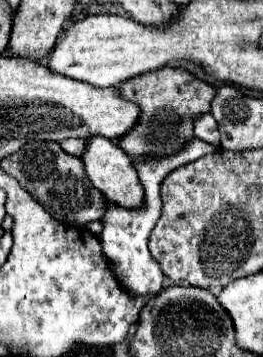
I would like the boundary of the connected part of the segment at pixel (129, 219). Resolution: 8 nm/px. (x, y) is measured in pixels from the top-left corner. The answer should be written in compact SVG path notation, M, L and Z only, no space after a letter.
M191 139L189 141L189 147L185 147L185 151L181 153L181 155L173 155L173 159L159 159L157 163L153 163L151 159L143 159L141 163L135 163L137 165L137 169L139 169L139 179L141 179L141 183L143 183L143 189L145 189L145 207L141 209L141 211L129 211L129 209L123 209L123 207L119 207L119 205L115 205L115 203L107 203L107 213L105 213L105 217L103 217L103 223L105 223L105 227L103 227L103 233L99 235L99 239L101 239L101 245L103 245L103 253L107 255L107 259L113 263L113 269L117 269L117 277L121 277L121 285L131 293L131 295L147 295L147 293L157 293L157 291L161 291L161 287L163 287L163 273L161 273L161 267L159 267L159 263L153 259L153 255L151 255L151 251L149 251L149 247L147 247L147 243L149 243L149 235L151 235L151 231L153 231L153 227L155 227L155 223L157 223L157 219L161 217L161 207L163 207L163 201L161 201L161 183L163 183L163 179L171 173L171 171L175 171L175 169L179 169L179 167L183 167L183 165L187 165L187 163L191 163L191 161L197 161L199 157L203 157L203 155L207 155L207 153L213 153L217 147L213 147L213 145L209 145L209 143L203 143L201 139Z

